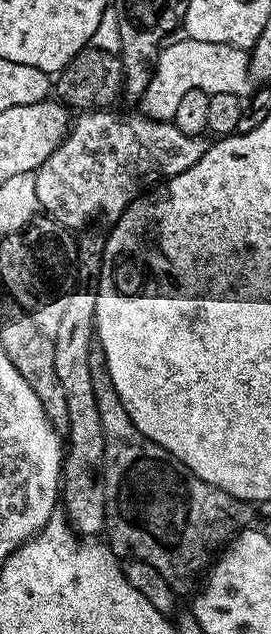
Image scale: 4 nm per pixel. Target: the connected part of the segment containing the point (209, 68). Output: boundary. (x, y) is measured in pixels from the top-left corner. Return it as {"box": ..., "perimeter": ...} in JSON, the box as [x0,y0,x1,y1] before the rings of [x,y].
{"box":[139,39,255,121],"perimeter":[[[173,39],[157,54],[151,83],[139,98],[142,114],[156,121],[172,121],[183,95],[198,89],[207,94],[226,93],[248,98],[255,89],[255,78],[249,66],[249,53],[227,43],[197,42],[190,39]]]}

